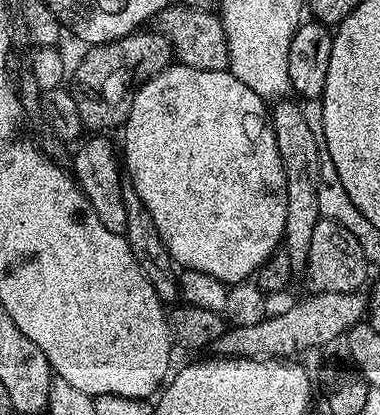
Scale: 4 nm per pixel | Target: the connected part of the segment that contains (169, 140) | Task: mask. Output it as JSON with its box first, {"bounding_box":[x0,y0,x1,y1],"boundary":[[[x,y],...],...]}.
{"bounding_box":[123,63,287,286],"boundary":[[[174,63],[141,85],[141,90],[135,95],[129,117],[123,126],[123,132],[125,132],[123,165],[127,170],[128,180],[129,177],[133,180],[132,192],[137,193],[147,207],[147,211],[151,211],[151,219],[155,219],[155,227],[159,227],[159,235],[163,235],[163,243],[169,254],[173,256],[174,262],[182,270],[203,271],[203,275],[213,275],[215,279],[224,281],[228,286],[240,285],[241,282],[250,280],[260,266],[278,251],[283,241],[284,219],[287,212],[284,165],[279,157],[279,149],[270,125],[270,114],[267,112],[267,107],[265,109],[265,105],[263,98],[255,95],[255,91],[251,91],[247,83],[239,83],[239,79],[235,79],[233,73],[203,71]]]}

